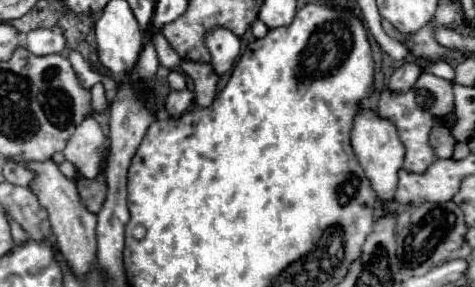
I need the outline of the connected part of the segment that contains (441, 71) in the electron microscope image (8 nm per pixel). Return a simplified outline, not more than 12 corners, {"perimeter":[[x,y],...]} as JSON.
{"perimeter":[[434,62],[424,72],[452,80],[454,68],[448,62]]}

